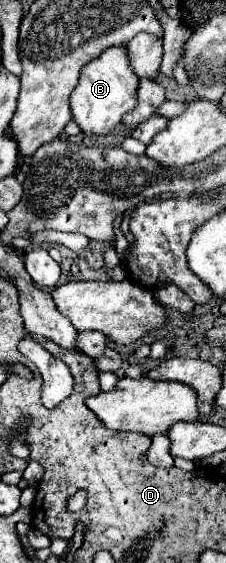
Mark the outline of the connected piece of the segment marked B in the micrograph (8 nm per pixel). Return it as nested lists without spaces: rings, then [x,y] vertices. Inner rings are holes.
[[[115,46],[95,58],[91,64],[83,66],[81,78],[71,94],[73,120],[85,134],[109,134],[121,122],[121,118],[137,104],[139,78],[129,64],[129,50],[125,46]]]

